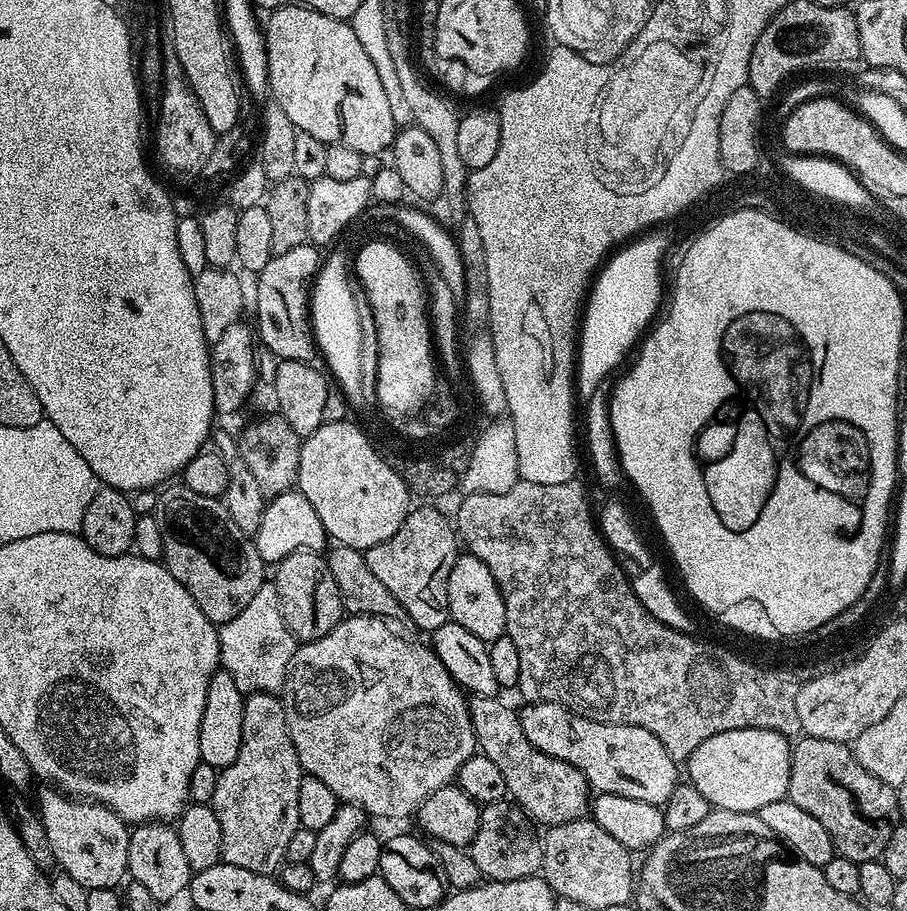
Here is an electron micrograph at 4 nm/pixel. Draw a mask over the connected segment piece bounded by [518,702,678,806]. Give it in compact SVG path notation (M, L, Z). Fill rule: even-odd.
M542 702L541 704L525 703L519 709L522 726L522 734L530 740L531 746L536 747L551 758L558 758L568 762L570 766L578 766L582 774L588 779L589 785L597 793L609 792L610 794L622 794L622 798L634 798L638 802L650 802L663 805L674 794L678 783L676 768L678 761L666 754L666 746L650 734L642 726L626 726L625 724L603 724L597 720L591 720L585 716L574 714L570 709L558 706L554 702Z

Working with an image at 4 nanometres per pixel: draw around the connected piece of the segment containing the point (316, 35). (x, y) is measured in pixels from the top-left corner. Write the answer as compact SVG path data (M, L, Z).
M292 2L285 3L284 7L277 8L271 13L272 16L268 20L268 26L263 29L265 50L268 51L268 82L270 85L271 99L278 106L282 106L282 110L286 114L286 118L290 118L290 122L294 122L297 130L306 134L314 134L314 138L318 138L324 144L341 144L342 146L350 146L354 150L358 150L364 157L372 158L383 150L391 149L392 141L396 138L398 127L396 126L390 114L389 99L382 88L381 79L374 68L374 64L370 62L369 55L363 50L362 45L358 42L358 37L354 34L351 23L347 20L335 20L326 14L314 11L313 8L304 7L303 3Z

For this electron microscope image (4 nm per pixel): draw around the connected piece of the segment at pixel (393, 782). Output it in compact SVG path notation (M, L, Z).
M349 615L334 626L328 634L316 641L301 643L293 654L292 664L282 689L286 726L290 730L290 738L294 742L294 750L300 759L300 767L307 775L318 778L318 782L326 782L330 790L334 790L337 801L357 804L369 817L385 816L388 820L400 820L403 816L415 817L422 802L434 794L434 790L447 788L453 783L466 758L477 755L475 730L472 729L471 714L468 712L468 701L459 684L453 682L446 666L437 658L427 643L415 644L412 640L403 640L396 636L393 626L387 619L379 616Z

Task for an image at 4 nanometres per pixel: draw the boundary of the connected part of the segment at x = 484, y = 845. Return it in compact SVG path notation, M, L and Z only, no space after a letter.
M505 798L481 807L478 830L472 839L470 851L474 866L478 866L485 881L514 882L518 878L535 876L541 871L544 846L538 832L536 836L532 828L536 829L533 821L511 799Z

